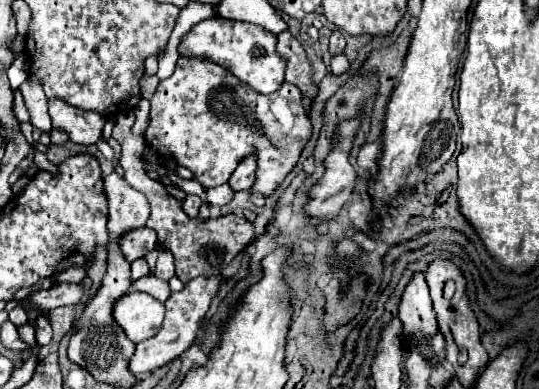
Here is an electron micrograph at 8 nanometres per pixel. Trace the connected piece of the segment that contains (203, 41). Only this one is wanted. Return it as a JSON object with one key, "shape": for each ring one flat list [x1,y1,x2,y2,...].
{"shape":[[209,18,195,24,179,44,179,54,207,58,235,74,239,80,251,84,259,94,271,94,283,84,285,60,275,50,277,36,263,30,261,26,251,26,243,22,223,22,223,18]]}

